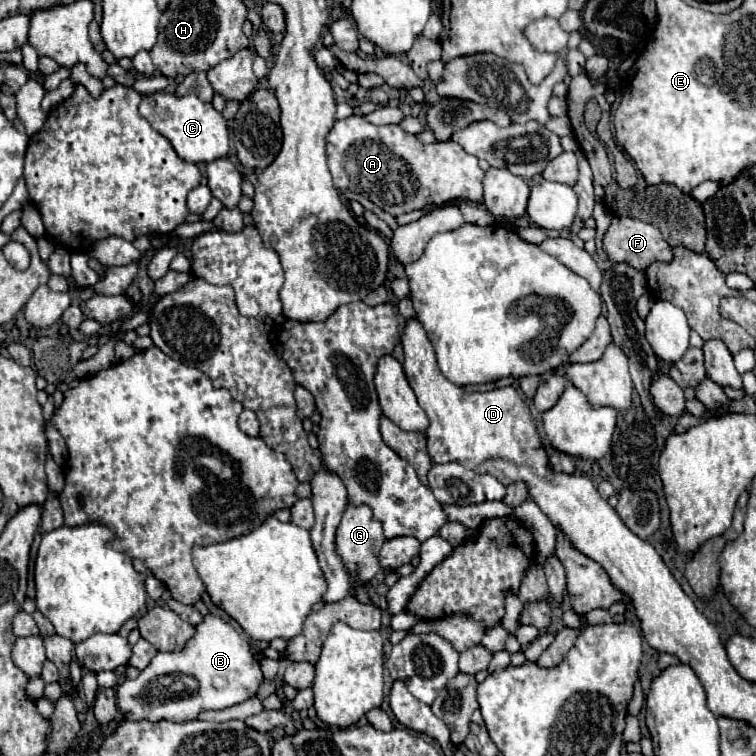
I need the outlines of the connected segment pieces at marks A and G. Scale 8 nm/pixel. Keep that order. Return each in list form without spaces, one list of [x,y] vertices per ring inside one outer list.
[[[363,115],[335,121],[327,135],[327,157],[333,183],[339,191],[351,189],[393,217],[453,199],[483,203],[485,173],[475,155],[465,153],[453,141],[423,145],[417,135],[405,133],[399,125],[377,127]]]
[[[349,503],[343,513],[343,519],[337,527],[337,553],[341,555],[347,571],[357,571],[361,581],[371,581],[379,571],[377,557],[379,557],[379,549],[385,541],[387,541],[387,537],[383,535],[383,525],[373,517],[371,507]]]

